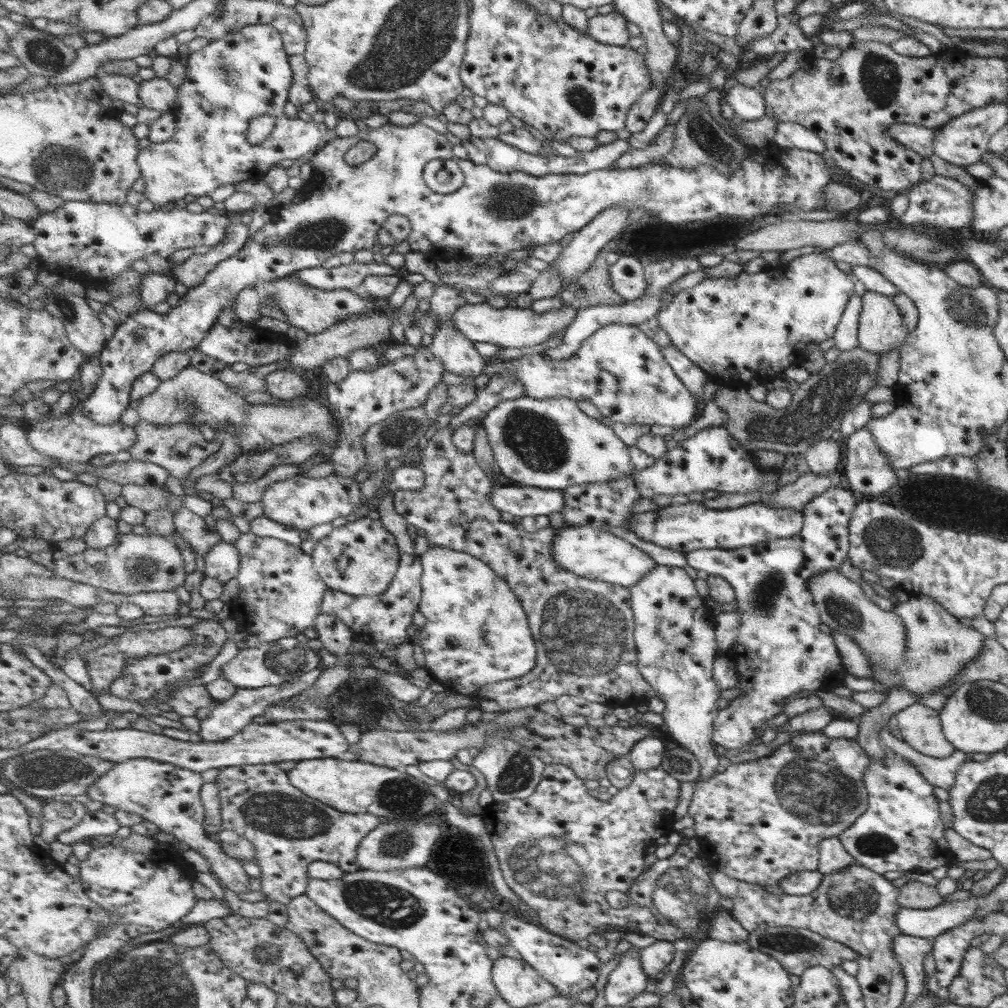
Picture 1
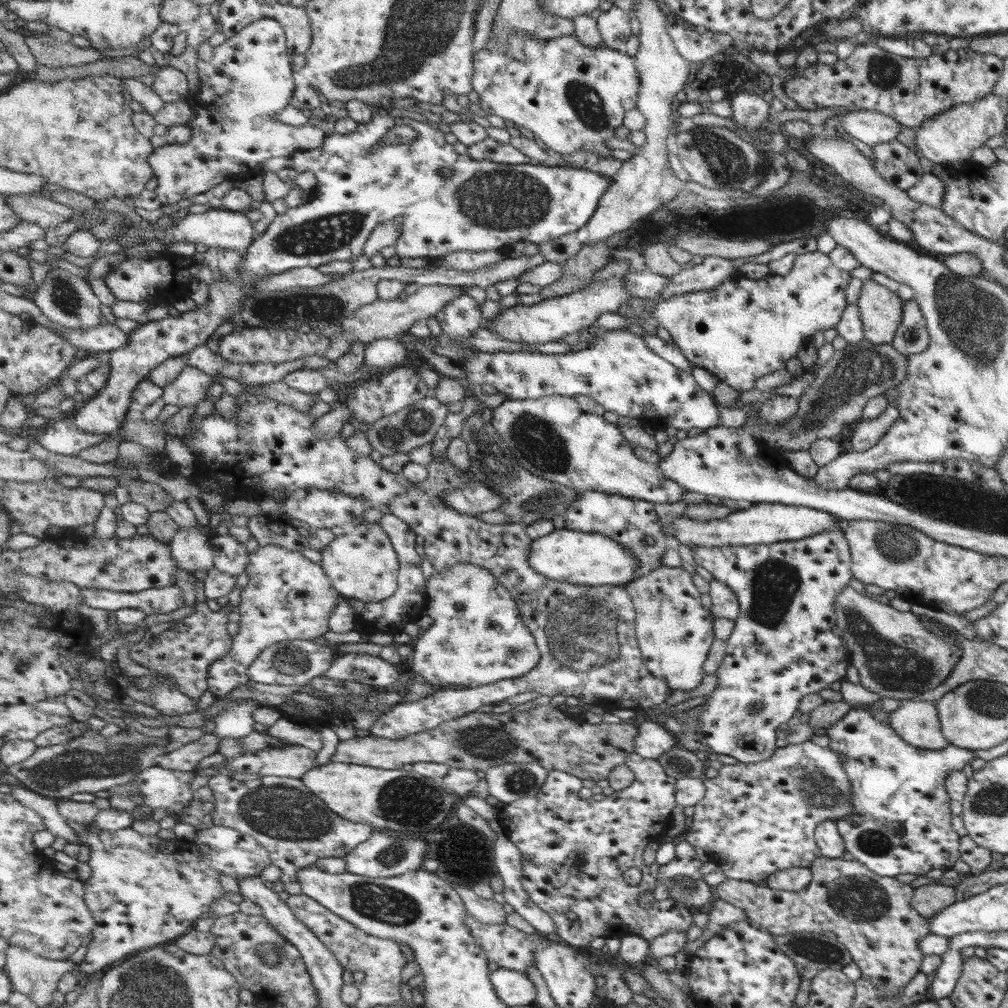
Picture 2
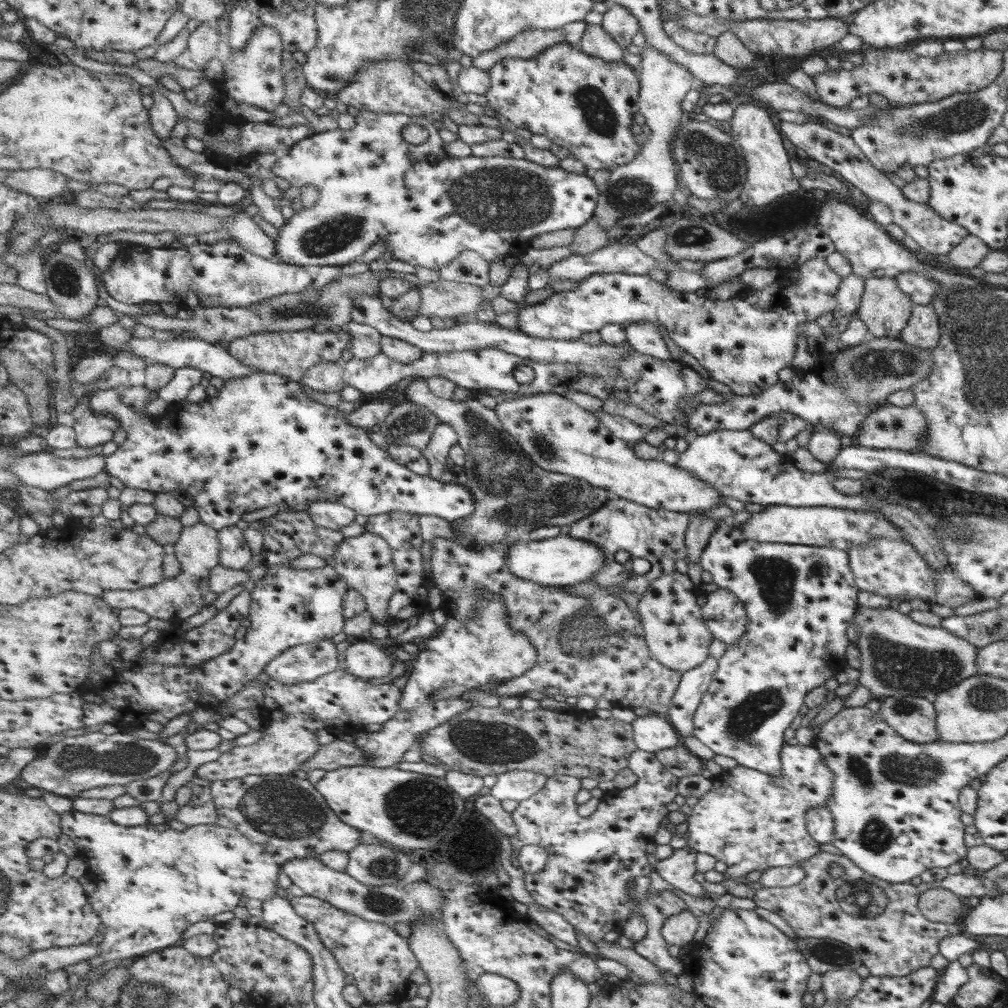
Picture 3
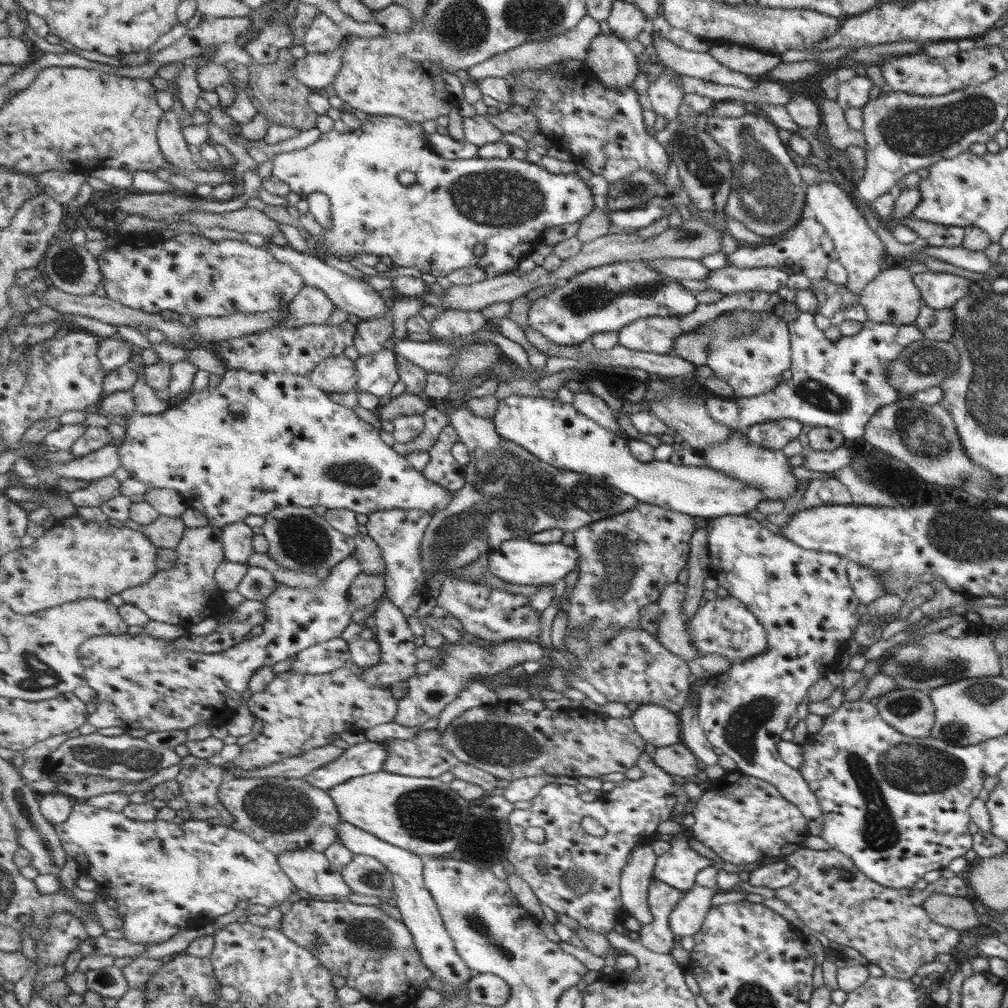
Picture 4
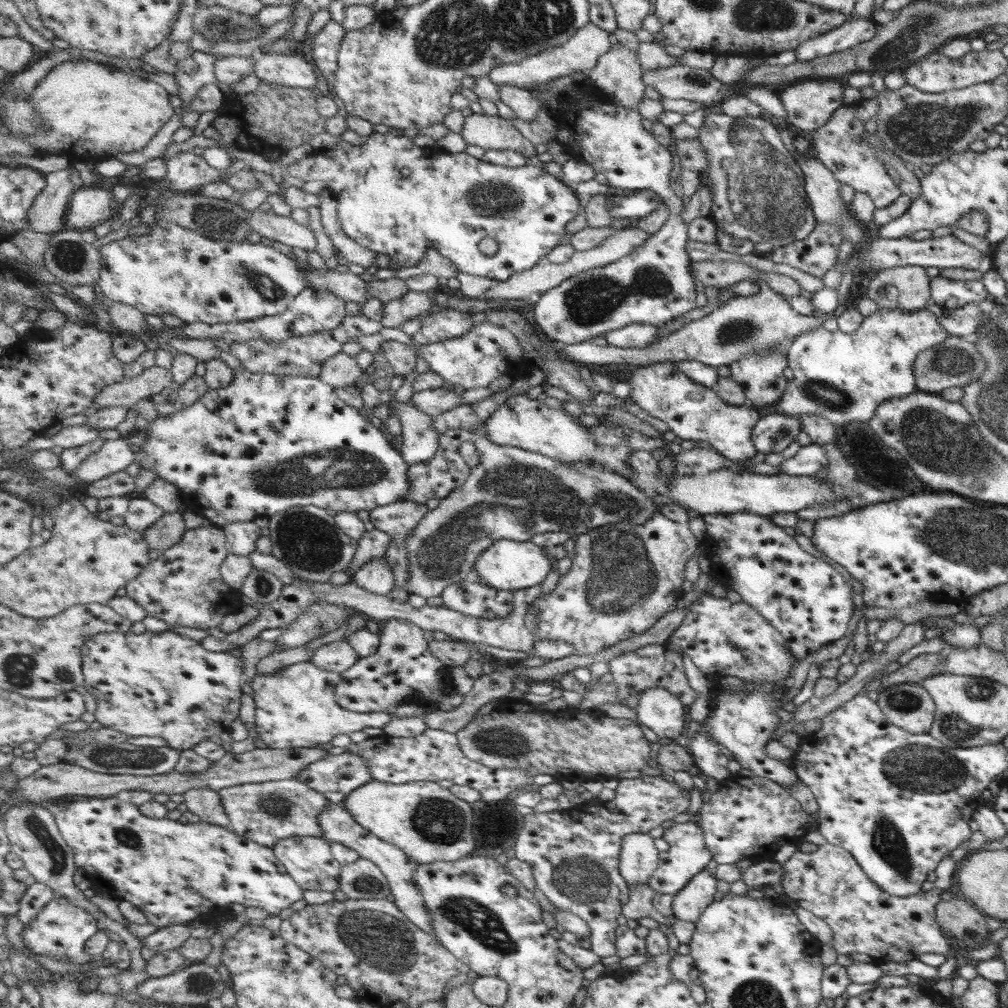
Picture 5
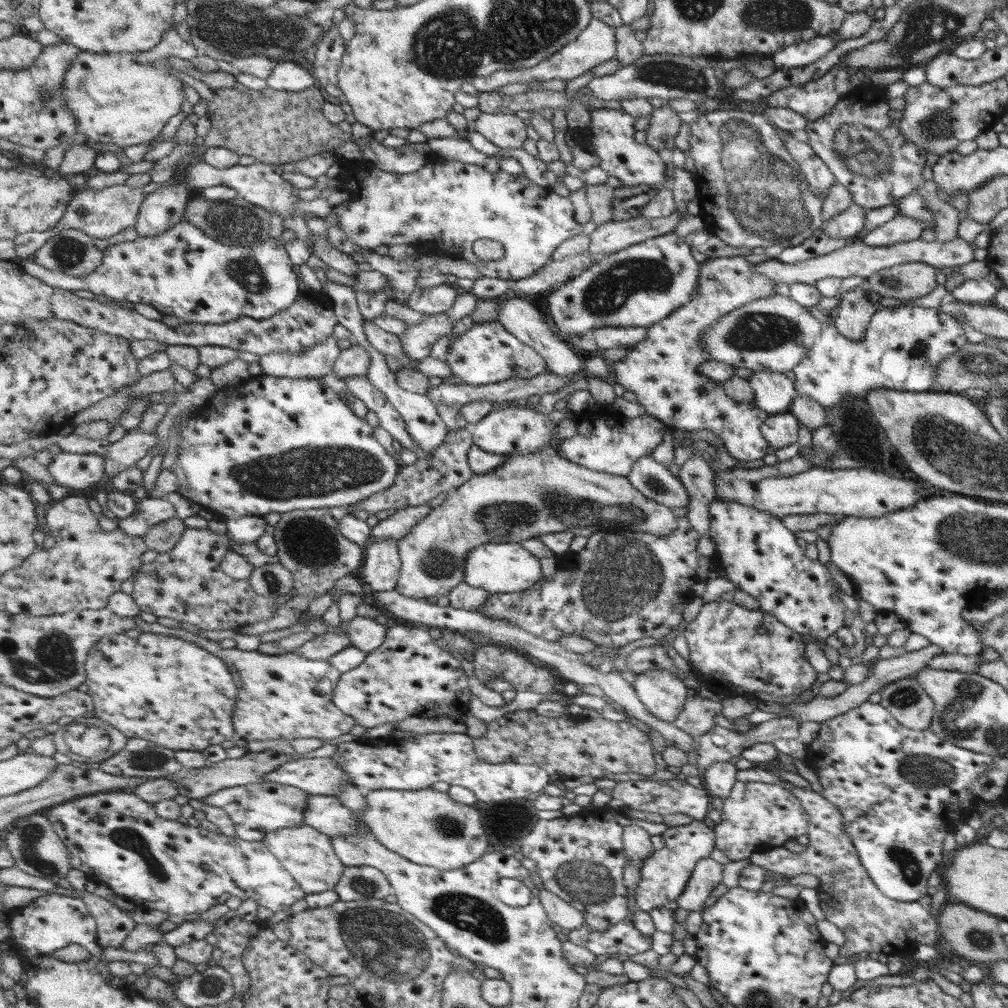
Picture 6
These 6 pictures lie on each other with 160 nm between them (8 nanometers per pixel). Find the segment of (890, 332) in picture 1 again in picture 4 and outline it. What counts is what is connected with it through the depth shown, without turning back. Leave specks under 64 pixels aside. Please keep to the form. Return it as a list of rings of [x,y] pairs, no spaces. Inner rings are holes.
[[[895,267],[877,273],[858,294],[857,302],[863,306],[867,321],[883,324],[911,324],[923,302],[918,288],[913,284],[912,274],[906,268]]]

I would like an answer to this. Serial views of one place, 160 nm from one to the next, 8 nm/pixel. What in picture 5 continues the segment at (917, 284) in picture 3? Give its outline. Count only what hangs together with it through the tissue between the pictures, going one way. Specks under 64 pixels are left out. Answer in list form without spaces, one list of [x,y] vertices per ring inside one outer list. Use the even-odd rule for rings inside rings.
[[[937,275],[929,278],[930,299],[946,310],[951,310],[967,304],[979,302],[989,297],[982,282],[976,280],[950,280]]]

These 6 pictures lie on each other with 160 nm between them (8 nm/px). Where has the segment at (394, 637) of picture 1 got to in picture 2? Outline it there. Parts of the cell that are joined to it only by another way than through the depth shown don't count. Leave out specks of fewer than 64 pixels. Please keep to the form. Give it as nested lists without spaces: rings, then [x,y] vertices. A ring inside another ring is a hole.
[[[384,511],[378,522],[390,536],[400,558],[401,568],[398,574],[399,587],[397,592],[388,599],[379,602],[363,602],[348,597],[343,597],[343,599],[347,599],[354,606],[357,624],[361,627],[360,632],[367,634],[367,636],[380,632],[391,638],[395,634],[403,632],[403,628],[409,622],[415,623],[425,614],[428,607],[428,581],[425,580],[423,570],[421,570],[421,556],[415,550],[415,546],[417,546],[415,538],[417,538],[418,534],[409,526],[408,522],[401,520],[401,517],[389,511]]]

